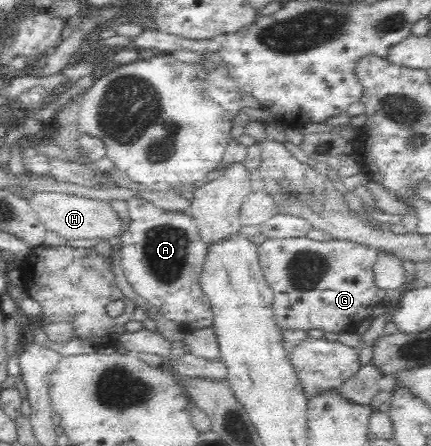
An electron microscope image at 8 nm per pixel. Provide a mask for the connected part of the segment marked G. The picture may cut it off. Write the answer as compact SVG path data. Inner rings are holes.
M305 236L292 239L271 239L257 248L259 266L268 286L272 289L272 310L281 329L320 329L325 332L343 333L355 328L363 319L371 316L373 307L380 299L373 267L378 257L374 248L355 244L346 240L312 241Z

